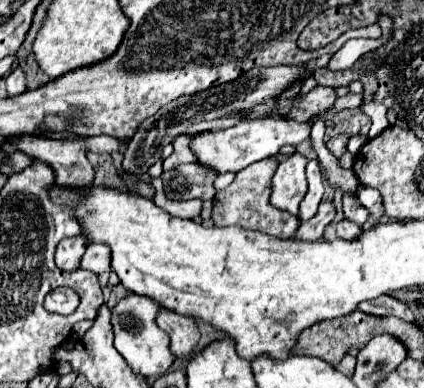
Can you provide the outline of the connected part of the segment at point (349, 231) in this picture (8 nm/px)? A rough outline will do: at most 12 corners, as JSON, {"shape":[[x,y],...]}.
{"shape":[[344,220],[328,226],[324,238],[328,242],[342,238],[352,242],[362,234],[362,228]]}

